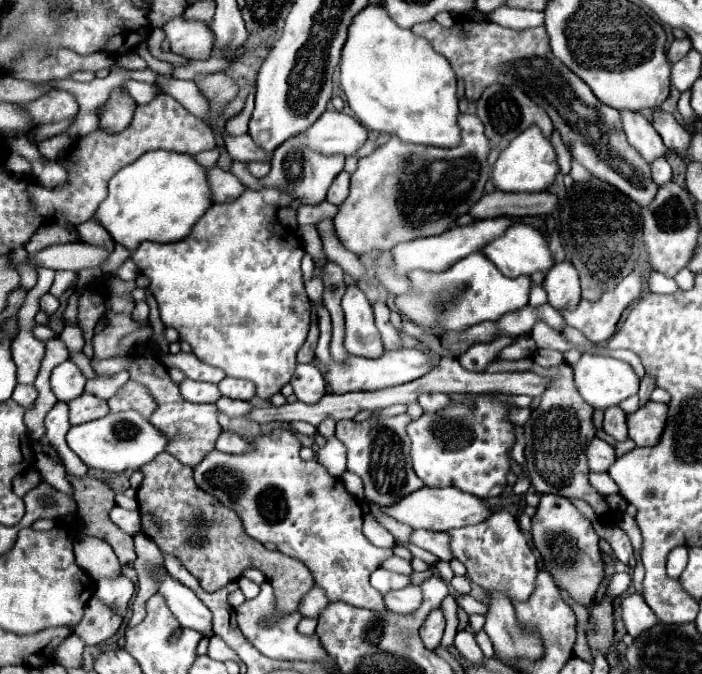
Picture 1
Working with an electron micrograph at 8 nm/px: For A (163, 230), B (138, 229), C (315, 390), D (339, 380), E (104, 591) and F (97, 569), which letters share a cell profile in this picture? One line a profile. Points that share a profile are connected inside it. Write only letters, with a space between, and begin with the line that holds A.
A B
C
D
E
F

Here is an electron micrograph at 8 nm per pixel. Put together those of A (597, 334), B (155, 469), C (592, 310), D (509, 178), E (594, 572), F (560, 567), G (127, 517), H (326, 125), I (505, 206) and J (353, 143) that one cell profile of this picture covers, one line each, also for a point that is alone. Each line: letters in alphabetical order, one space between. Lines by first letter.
A C
B
D
E F
G
H J
I

